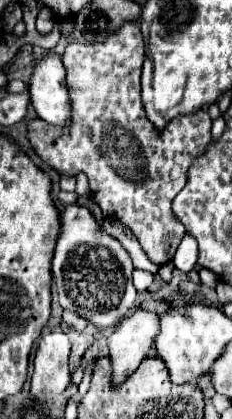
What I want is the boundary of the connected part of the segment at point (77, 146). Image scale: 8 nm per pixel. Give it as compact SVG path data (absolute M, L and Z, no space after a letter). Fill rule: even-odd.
M125 23L103 43L69 43L63 53L63 65L67 69L67 89L73 105L71 125L61 129L41 119L35 119L29 121L29 139L33 143L33 149L61 175L71 177L83 171L89 179L91 193L103 209L103 213L107 217L117 217L121 223L125 223L139 239L147 257L157 265L165 265L173 259L181 239L187 233L183 223L177 217L173 217L171 201L185 187L187 169L191 161L197 155L201 155L211 141L211 117L205 109L197 109L189 115L177 115L163 129L153 127L153 123L145 115L141 99L139 75L143 57L145 43L141 37L139 23Z

